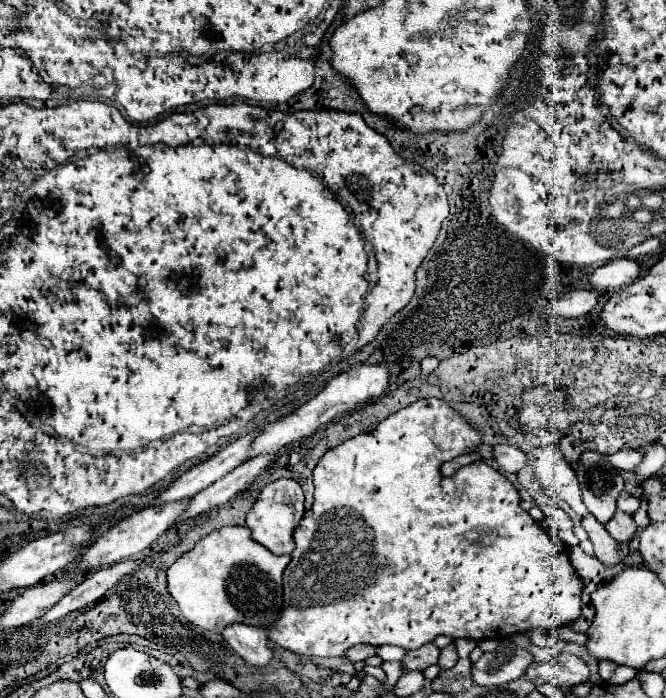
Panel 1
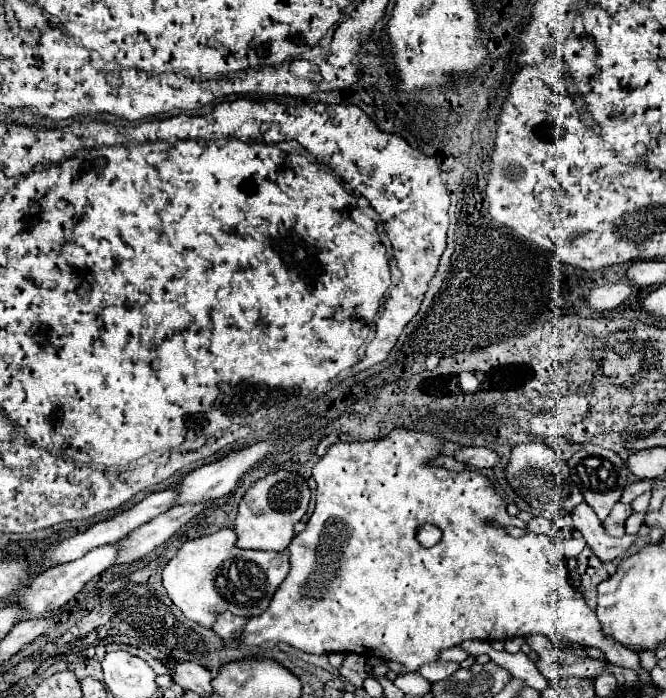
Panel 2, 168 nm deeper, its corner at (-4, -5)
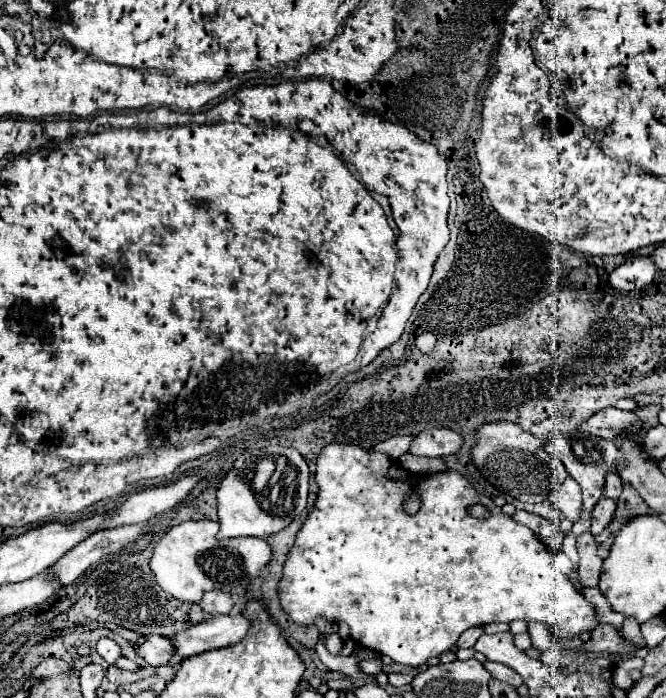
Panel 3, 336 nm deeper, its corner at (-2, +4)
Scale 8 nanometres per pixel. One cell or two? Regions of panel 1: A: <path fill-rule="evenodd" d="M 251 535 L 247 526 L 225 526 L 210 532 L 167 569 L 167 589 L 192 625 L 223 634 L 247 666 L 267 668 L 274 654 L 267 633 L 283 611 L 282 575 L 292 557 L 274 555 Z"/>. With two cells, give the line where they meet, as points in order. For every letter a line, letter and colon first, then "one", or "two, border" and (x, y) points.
A: two, border (222, 633), (229, 624), (234, 622), (242, 622), (260, 627), (266, 633)

